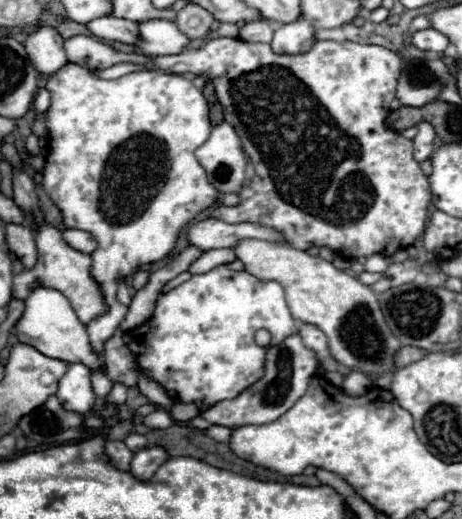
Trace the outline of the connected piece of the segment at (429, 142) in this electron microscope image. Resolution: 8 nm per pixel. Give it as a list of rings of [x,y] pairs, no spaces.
[[[419,124],[417,126],[419,132],[413,138],[413,146],[415,146],[415,160],[423,162],[425,158],[429,158],[433,154],[433,140],[435,140],[435,130],[431,124]]]

